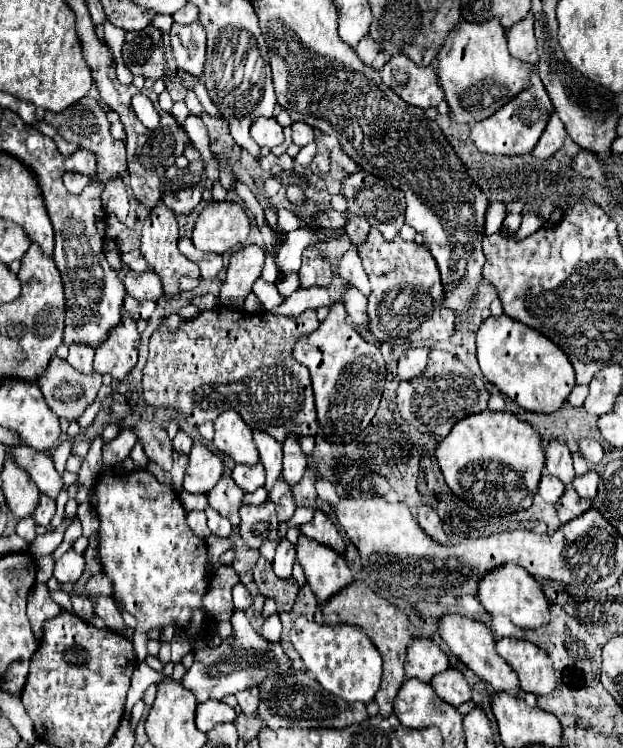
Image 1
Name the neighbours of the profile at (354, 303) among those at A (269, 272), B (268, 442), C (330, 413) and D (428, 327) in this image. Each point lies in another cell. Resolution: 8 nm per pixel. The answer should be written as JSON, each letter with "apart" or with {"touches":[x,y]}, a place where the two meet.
{"A":"apart","B":"apart","C":{"touches":[346,315]},"D":{"touches":[366,312]}}

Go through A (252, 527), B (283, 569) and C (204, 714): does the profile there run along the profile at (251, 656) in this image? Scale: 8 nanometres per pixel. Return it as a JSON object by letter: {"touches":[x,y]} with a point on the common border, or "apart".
{"A":"apart","B":"apart","C":{"touches":[209,699]}}

